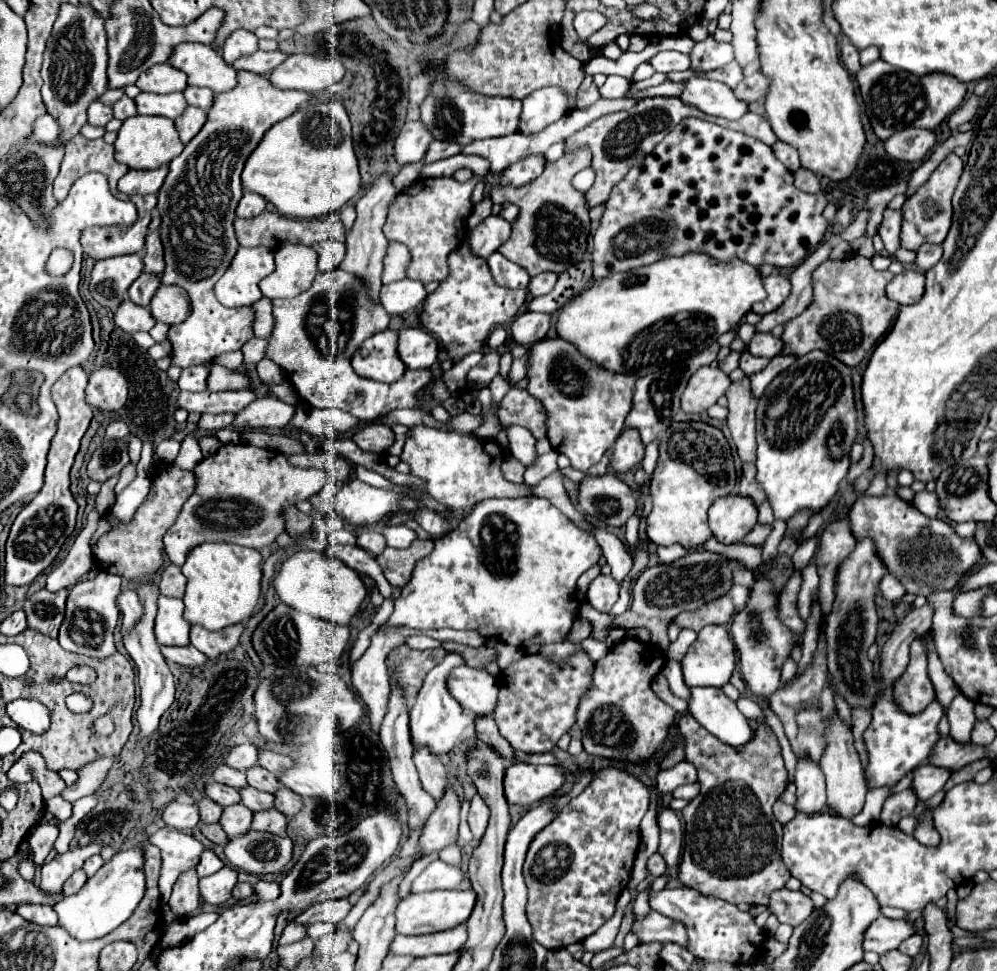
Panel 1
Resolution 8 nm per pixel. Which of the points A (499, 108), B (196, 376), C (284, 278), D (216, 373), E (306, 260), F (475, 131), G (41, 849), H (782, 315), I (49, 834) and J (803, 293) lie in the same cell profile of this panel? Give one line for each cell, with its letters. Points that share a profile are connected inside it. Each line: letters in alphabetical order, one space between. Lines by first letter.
A F
B
C E
D
G I
H J

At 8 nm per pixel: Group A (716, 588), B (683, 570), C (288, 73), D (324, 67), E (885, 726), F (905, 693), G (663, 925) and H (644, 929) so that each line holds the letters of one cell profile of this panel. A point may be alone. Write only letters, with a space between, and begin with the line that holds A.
A B
C D
E
F
G H

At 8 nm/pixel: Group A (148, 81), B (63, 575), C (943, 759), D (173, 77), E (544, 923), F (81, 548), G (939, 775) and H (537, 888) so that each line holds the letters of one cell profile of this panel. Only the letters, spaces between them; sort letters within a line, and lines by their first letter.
A D
B F
C
E H
G

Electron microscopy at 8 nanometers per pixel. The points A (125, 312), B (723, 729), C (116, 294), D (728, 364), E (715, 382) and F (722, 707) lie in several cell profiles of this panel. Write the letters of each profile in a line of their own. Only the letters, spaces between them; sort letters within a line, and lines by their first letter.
A
B F
C
D
E

